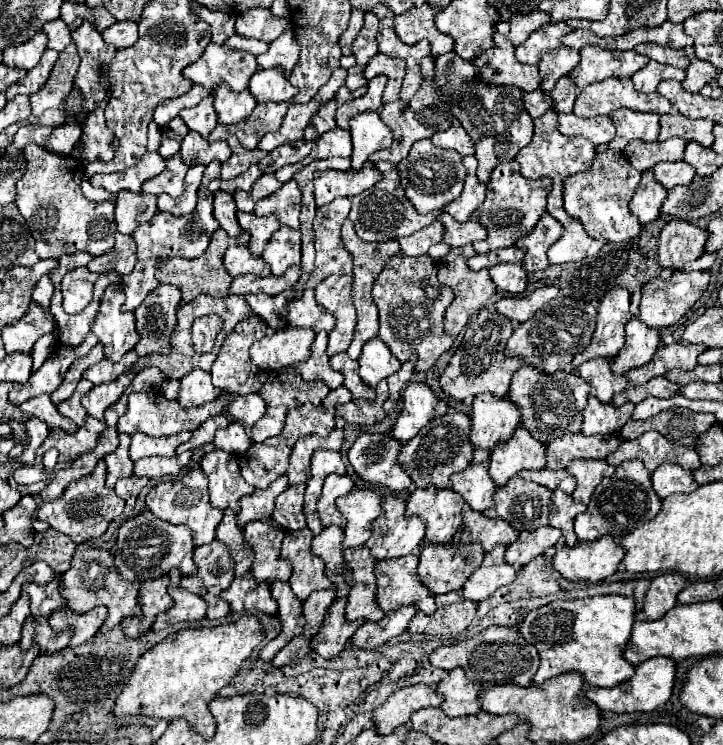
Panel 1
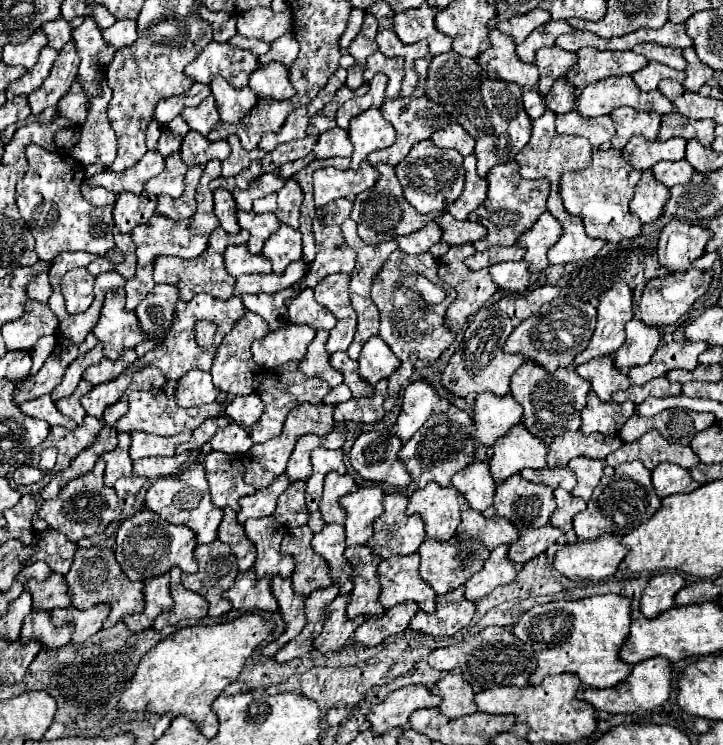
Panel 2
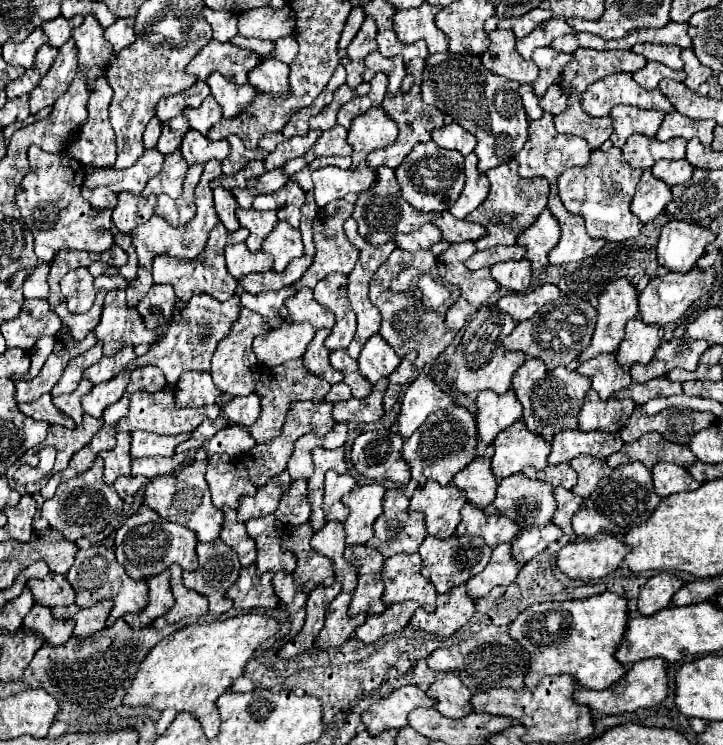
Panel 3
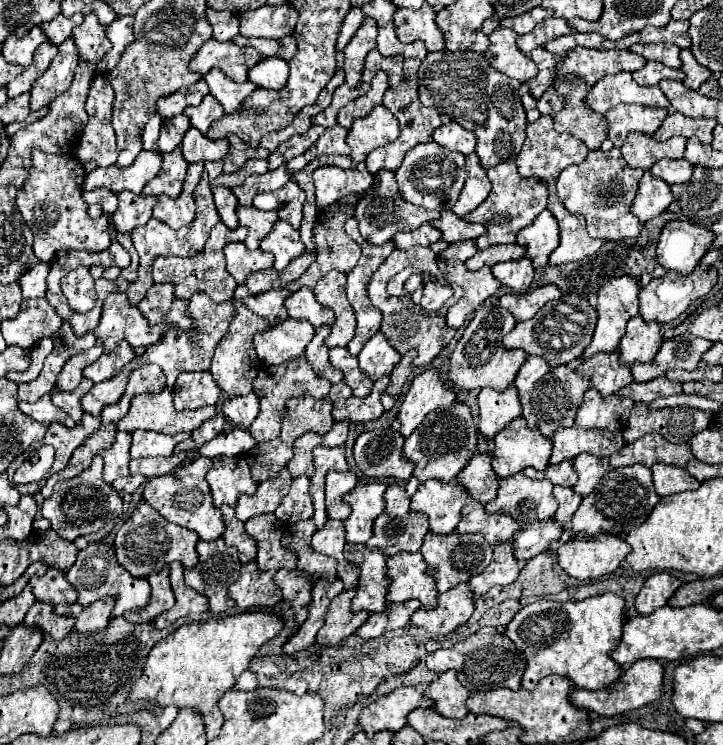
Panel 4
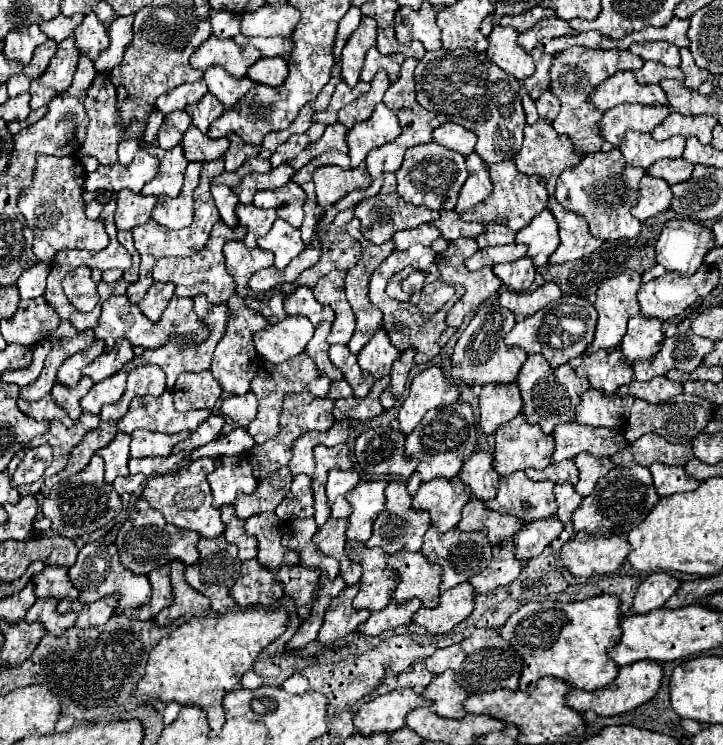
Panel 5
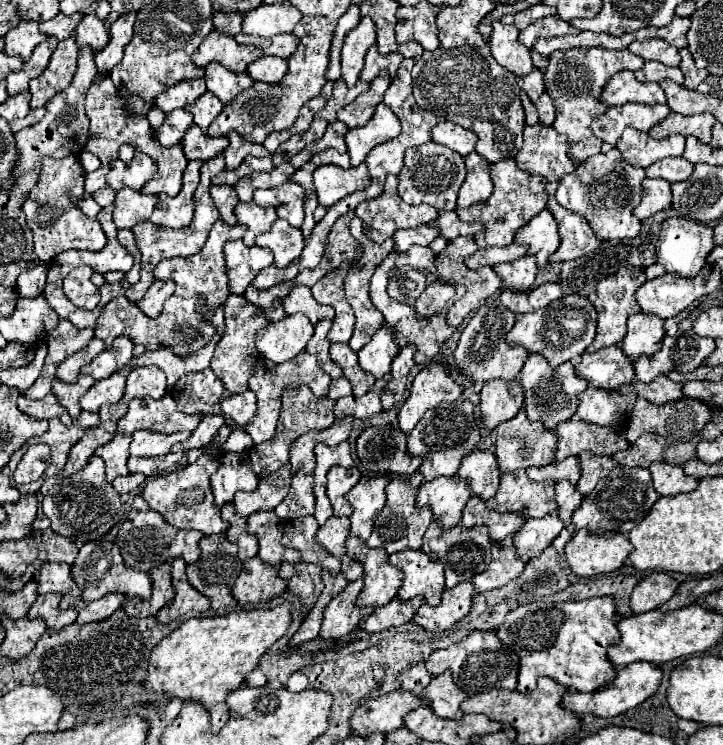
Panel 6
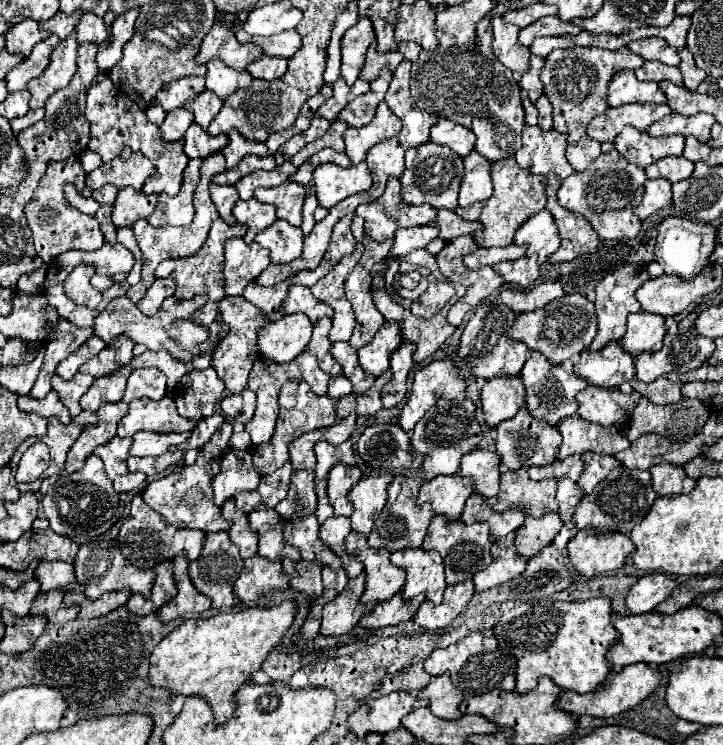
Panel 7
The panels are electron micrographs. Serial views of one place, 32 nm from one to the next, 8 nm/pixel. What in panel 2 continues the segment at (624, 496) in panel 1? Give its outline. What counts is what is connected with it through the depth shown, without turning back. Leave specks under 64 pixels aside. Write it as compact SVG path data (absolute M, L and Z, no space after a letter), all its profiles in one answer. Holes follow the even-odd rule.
M624 462L614 468L612 476L604 476L596 490L592 492L592 498L588 502L586 512L580 512L574 516L574 532L580 540L596 540L602 534L612 534L616 538L626 536L632 532L640 522L648 522L652 514L660 510L660 498L656 496L650 480L650 472L644 468L644 464L638 462Z

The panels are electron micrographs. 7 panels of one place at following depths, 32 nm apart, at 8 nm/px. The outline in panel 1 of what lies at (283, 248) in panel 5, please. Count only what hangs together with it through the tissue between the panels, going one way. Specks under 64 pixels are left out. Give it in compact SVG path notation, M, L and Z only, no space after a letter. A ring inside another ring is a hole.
M280 226L280 230L270 238L262 258L270 264L274 276L284 276L290 266L300 264L300 230Z

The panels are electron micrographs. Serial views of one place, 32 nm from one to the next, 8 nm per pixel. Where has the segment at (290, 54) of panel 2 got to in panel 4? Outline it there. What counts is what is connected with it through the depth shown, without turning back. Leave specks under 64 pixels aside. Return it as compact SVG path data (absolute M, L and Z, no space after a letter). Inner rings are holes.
M292 36L282 38L282 40L280 40L280 50L276 52L276 56L282 58L282 60L286 60L286 62L290 62L294 54L296 54L296 40L294 40Z

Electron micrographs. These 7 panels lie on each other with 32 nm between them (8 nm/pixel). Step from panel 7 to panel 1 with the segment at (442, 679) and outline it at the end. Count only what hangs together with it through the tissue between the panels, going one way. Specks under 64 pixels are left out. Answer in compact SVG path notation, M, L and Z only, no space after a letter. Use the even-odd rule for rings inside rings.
M462 668L450 670L444 680L436 686L436 692L440 692L446 700L442 702L442 710L448 716L468 716L478 714L480 708L480 690L464 676Z

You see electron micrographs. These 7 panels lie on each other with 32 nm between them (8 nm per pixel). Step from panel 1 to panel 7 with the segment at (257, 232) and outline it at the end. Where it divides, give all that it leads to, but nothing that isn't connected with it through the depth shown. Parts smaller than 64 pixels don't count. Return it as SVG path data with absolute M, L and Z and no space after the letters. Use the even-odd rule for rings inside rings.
M254 198L248 202L238 200L232 214L236 216L238 224L248 226L248 230L244 234L244 242L248 242L248 244L252 244L254 236L258 232L262 232L264 228L268 228L276 220L276 208L272 204L260 204Z

